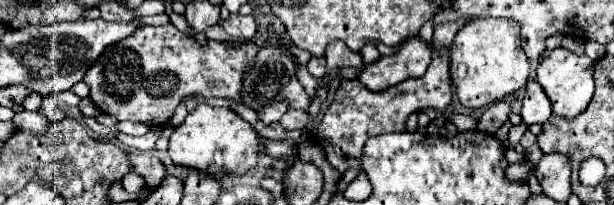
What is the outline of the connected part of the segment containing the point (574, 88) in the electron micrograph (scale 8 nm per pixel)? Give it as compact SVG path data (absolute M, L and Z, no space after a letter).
M557 47L549 53L547 59L543 59L537 67L537 81L543 87L543 91L547 93L551 105L553 105L553 113L573 119L579 113L585 111L585 107L589 105L591 97L593 97L593 61L587 55L577 55L565 47Z

